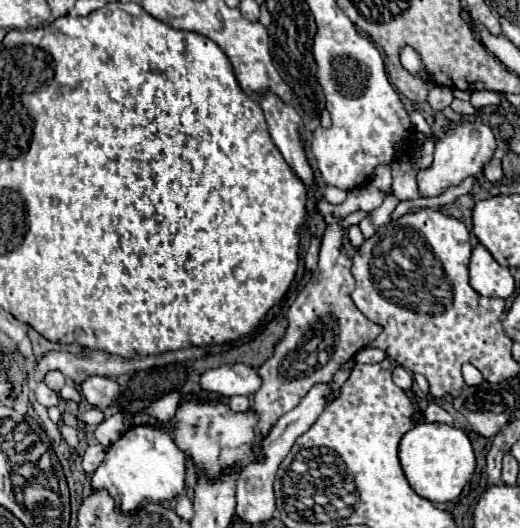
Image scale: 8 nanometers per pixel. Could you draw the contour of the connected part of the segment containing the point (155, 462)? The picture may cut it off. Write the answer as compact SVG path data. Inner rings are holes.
M134 426L106 450L104 462L92 474L92 490L106 490L122 512L134 512L142 502L164 504L184 490L184 464L186 456L168 432L154 426Z

